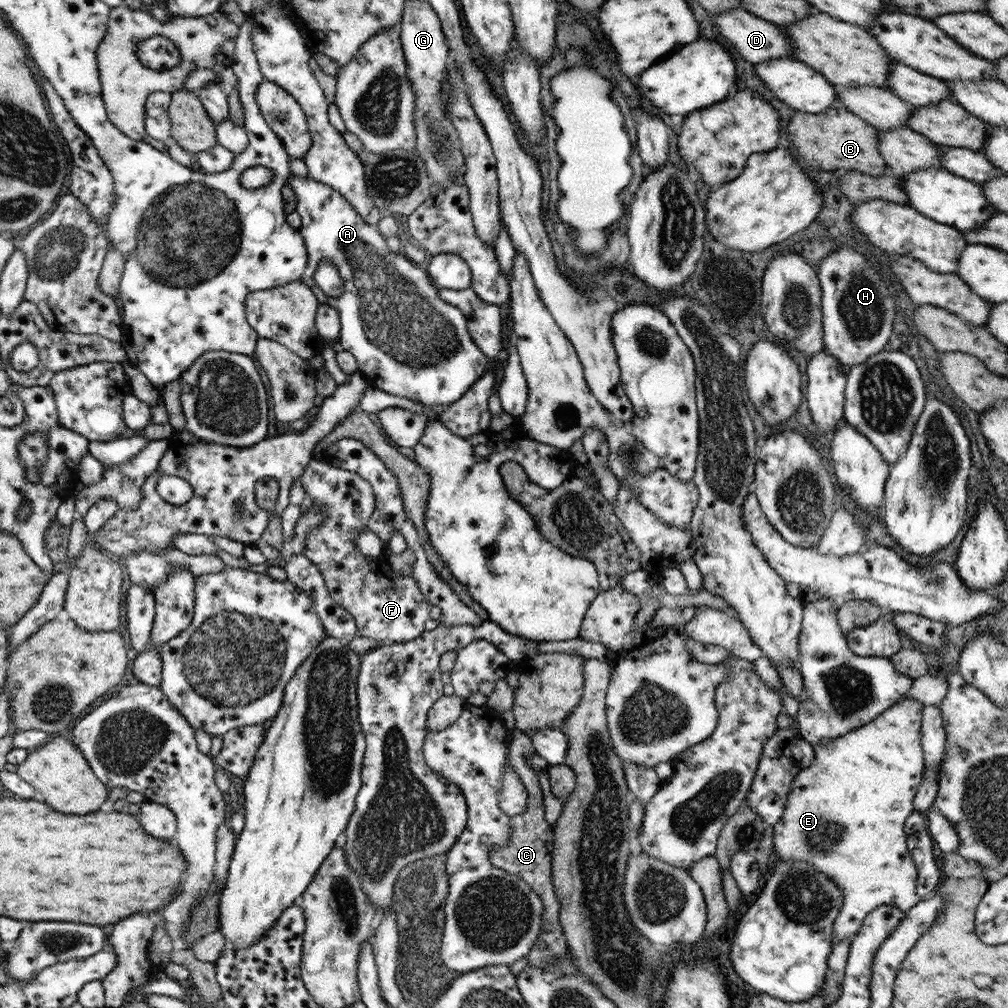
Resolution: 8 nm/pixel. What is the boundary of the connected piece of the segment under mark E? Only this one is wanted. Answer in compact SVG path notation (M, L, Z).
M900 699L893 704L888 710L885 710L880 716L871 720L868 724L850 731L844 736L839 736L831 740L828 744L812 744L815 750L815 757L809 770L800 770L795 774L795 779L789 794L785 813L780 820L773 825L774 830L774 855L772 862L785 861L786 859L798 859L808 861L819 873L824 873L830 877L843 892L844 903L840 909L837 919L832 927L832 946L836 946L840 940L854 940L858 936L858 931L862 928L862 921L878 906L894 905L905 913L914 908L921 898L917 893L918 869L916 863L907 847L907 838L905 833L906 819L914 812L913 800L923 780L925 772L924 751L921 745L922 711L925 706L912 699Z

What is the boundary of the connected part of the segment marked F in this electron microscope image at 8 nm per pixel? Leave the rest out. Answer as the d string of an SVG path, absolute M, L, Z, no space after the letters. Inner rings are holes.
M325 459L310 461L299 479L307 495L307 504L318 505L321 513L327 514L326 519L306 535L304 555L319 568L332 601L354 617L359 636L389 644L408 642L420 637L426 631L424 622L430 618L430 604L422 594L418 581L412 575L402 576L392 571L389 565L377 561L375 557L362 554L355 545L355 539L362 535L368 518L375 509L375 496L370 484L358 474L333 466Z

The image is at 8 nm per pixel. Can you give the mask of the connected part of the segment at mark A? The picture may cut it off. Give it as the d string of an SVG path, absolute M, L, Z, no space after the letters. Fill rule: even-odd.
M297 175L295 177L290 177L287 184L290 185L290 188L292 188L297 198L297 207L295 208L295 211L300 214L302 222L301 227L298 230L301 231L301 234L305 239L308 250L307 253L309 254L308 266L306 266L305 273L300 279L314 290L314 294L317 295L320 304L329 304L338 309L341 320L339 348L350 351L350 354L355 356L359 366L359 371L366 377L369 386L387 392L388 394L392 394L397 397L404 397L437 409L450 406L453 402L462 398L465 393L468 393L474 382L476 382L487 370L486 364L488 364L489 357L487 357L484 352L478 348L478 345L470 336L468 319L465 317L462 310L460 310L457 306L447 303L441 298L441 296L438 296L438 290L432 286L432 282L430 282L428 274L424 272L424 268L420 270L414 262L410 262L410 260L408 260L408 257L404 258L404 256L400 256L400 252L398 254L390 252L390 250L388 250L388 246L386 246L386 240L384 240L384 235L381 231L379 231L374 225L368 225L362 217L358 215L358 212L356 212L352 205L350 205L350 202L344 199L344 197L342 197L337 190L334 190L333 187L328 186L326 183L318 182L316 179L311 179L310 177L302 178ZM323 258L325 258L325 260L329 260L334 267L338 267L338 273L340 273L340 278L343 280L343 291L339 297L334 298L329 294L326 294L315 281L314 273L318 270L318 265L320 265Z

